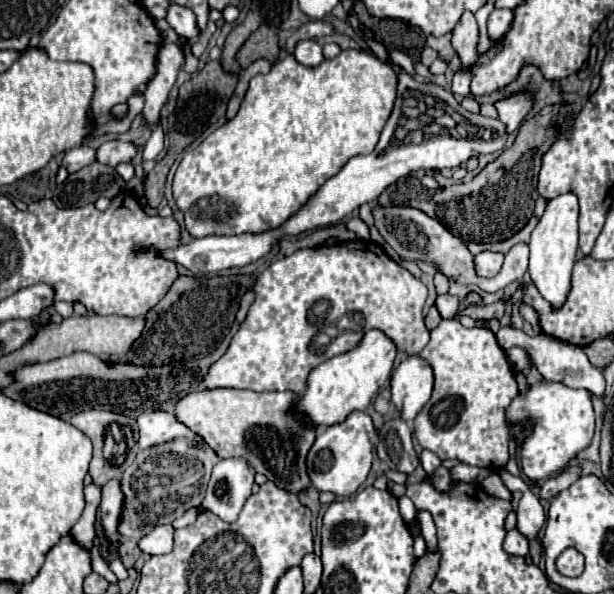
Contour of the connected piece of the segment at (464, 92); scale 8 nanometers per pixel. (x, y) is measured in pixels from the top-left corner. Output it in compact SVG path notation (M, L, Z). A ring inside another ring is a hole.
M461 68L461 70L455 72L455 76L453 76L453 84L451 84L453 94L457 94L457 96L471 96L469 84L471 84L473 70L475 70L475 68Z

